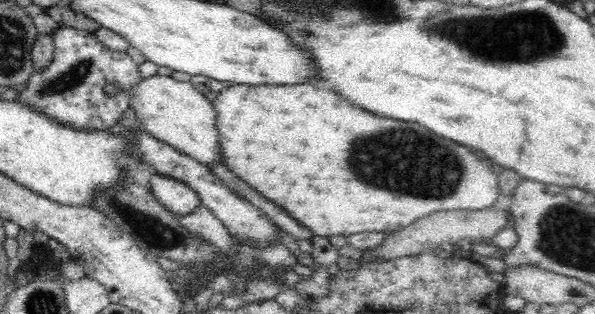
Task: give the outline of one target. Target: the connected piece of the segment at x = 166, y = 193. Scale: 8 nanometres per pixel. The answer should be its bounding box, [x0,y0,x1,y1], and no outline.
[149,173,200,215]

